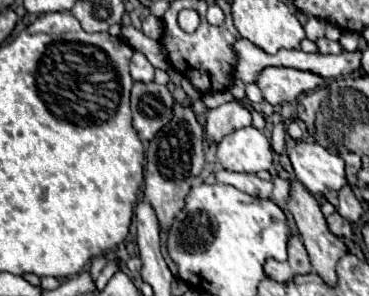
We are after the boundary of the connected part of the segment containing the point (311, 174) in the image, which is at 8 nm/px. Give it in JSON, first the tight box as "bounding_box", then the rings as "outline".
{"bounding_box":[289,141,347,195],"outline":[[[297,141],[297,145],[289,151],[289,159],[297,179],[313,195],[339,191],[343,185],[347,185],[343,159],[335,153],[329,153],[317,143]]]}

